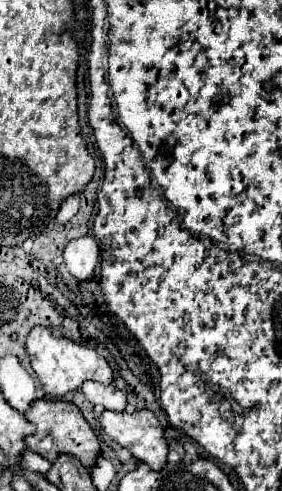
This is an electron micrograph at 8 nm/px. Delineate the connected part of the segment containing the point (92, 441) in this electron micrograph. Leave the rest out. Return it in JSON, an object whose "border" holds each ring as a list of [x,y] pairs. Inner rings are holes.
{"border":[[[40,399],[40,401],[34,401],[32,407],[26,411],[26,419],[32,425],[36,425],[36,435],[26,439],[26,445],[30,451],[42,455],[50,463],[54,463],[54,459],[58,459],[58,455],[68,453],[68,455],[76,455],[88,471],[92,471],[96,467],[98,457],[100,457],[100,441],[74,403],[68,403],[62,399]],[[46,437],[52,439],[52,449],[46,449],[46,445],[42,443]]]}

